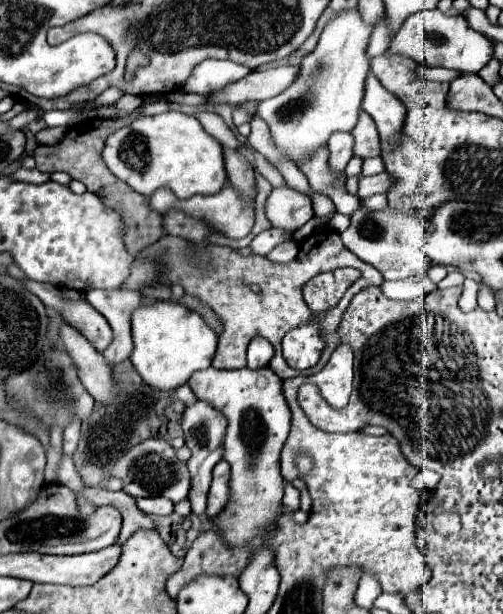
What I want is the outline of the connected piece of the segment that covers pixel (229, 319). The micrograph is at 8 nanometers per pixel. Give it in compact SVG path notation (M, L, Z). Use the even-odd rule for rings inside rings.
M323 229L323 231L315 231L313 235L309 235L299 249L299 255L289 261L289 263L273 263L267 257L261 255L249 255L249 257L241 257L235 249L231 247L219 247L219 245L205 245L205 255L209 255L209 261L201 261L195 257L193 253L193 243L181 239L181 237L173 237L173 235L165 235L161 241L157 241L153 247L143 249L137 259L159 259L159 261L167 261L167 279L161 285L183 285L187 293L197 295L201 301L205 301L215 315L223 321L223 333L219 337L219 345L217 345L217 353L213 357L213 367L217 369L241 369L245 367L245 351L249 345L249 339L253 337L265 337L273 347L275 347L275 355L271 359L269 366L281 379L289 379L289 377L297 377L297 375L313 375L317 373L331 357L331 353L335 351L335 347L339 345L339 335L337 335L337 327L341 321L343 311L327 311L319 317L315 317L309 307L305 305L303 297L301 297L301 287L315 275L323 273L323 271L333 271L339 267L355 267L359 269L363 275L359 281L355 281L347 293L343 295L343 299L335 305L335 307L345 307L349 305L351 297L355 293L359 293L365 287L371 285L381 285L383 277L381 273L371 267L371 265L363 265L363 261L353 255L343 243L337 231L333 229ZM251 285L259 285L261 287L261 295L255 295L251 291ZM317 321L321 327L321 337L325 341L325 349L321 353L321 361L311 367L309 371L297 371L291 369L283 355L281 355L281 339L283 335L293 329L299 327L303 323L311 323Z

